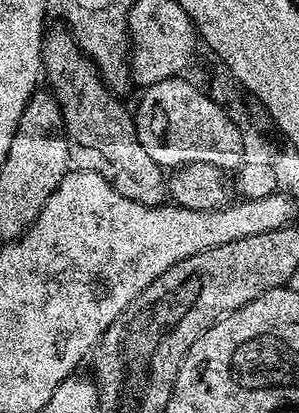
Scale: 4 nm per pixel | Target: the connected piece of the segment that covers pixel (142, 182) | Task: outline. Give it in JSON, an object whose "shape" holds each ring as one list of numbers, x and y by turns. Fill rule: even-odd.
{"shape":[[66,29,60,31,46,32,43,40,43,69,42,74,45,76,46,86,54,95,57,105,61,109,61,117,63,118,63,134,67,137,67,148,69,149,69,157,71,158,70,166,77,171,88,171,89,173,97,173,97,177,105,177,105,181,109,181,109,185,113,185,113,189,117,189,117,193,121,193,121,197,129,197,129,201,137,201,141,205,149,205,150,207,164,206,167,194,168,176,165,174,164,168,157,165,157,161,153,161,153,157,149,157,149,153,145,153,141,141,137,141,137,129,135,128,134,114,122,103,120,96,112,91,99,75,99,70,95,68,90,57,86,55,77,45,77,41,71,36,71,32]]}

